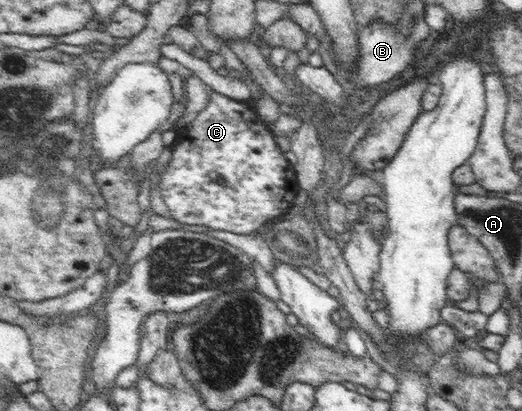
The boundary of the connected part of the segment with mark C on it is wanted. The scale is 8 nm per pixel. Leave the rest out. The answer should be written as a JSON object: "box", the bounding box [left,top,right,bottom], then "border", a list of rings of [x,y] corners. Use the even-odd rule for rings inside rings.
{"box":[160,88,299,235],"border":[[[208,88],[210,100],[206,107],[201,110],[196,119],[183,130],[177,130],[175,143],[171,145],[172,158],[168,166],[161,173],[160,193],[163,201],[166,203],[169,214],[176,219],[177,222],[186,223],[189,225],[205,225],[210,229],[219,229],[219,231],[231,231],[237,235],[249,235],[259,227],[270,220],[276,219],[284,215],[288,207],[296,201],[299,187],[294,174],[294,166],[285,158],[284,152],[275,142],[274,134],[268,129],[268,126],[260,119],[253,107],[245,104],[243,101],[233,100],[225,95],[219,94]]]}

